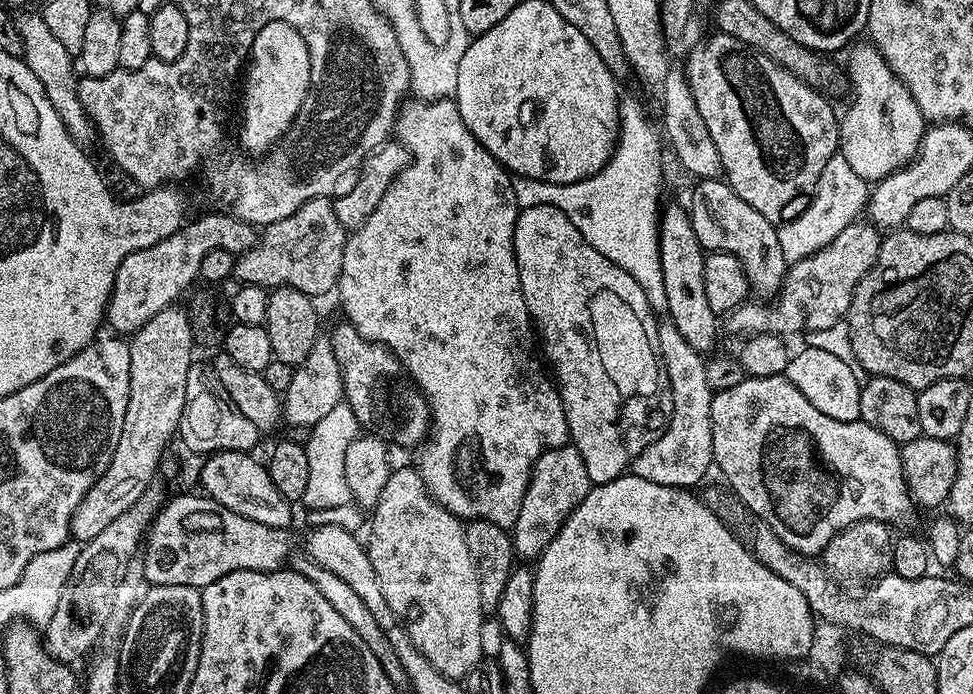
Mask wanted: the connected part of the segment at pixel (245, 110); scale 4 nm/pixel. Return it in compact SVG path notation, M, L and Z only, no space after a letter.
M270 22L258 30L252 43L252 51L246 61L246 71L242 76L244 97L240 100L240 144L245 153L264 152L277 143L276 139L291 126L305 107L304 99L310 86L310 54L306 50L306 42L302 42L302 34L294 30L294 26L286 26L286 22Z

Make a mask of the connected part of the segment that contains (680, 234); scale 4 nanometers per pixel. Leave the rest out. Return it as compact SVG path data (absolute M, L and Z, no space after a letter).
M665 203L660 214L660 257L662 258L662 282L666 282L666 315L678 332L694 350L701 354L713 351L716 339L722 332L718 314L710 310L710 301L706 298L702 270L704 269L705 248L694 234L694 226L687 211L676 204Z

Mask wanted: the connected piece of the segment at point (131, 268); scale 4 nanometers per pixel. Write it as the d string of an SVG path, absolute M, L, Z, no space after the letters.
M212 210L209 216L191 220L168 238L162 238L162 242L139 248L134 250L134 254L124 257L122 266L118 266L118 274L114 278L112 297L108 299L106 324L116 331L113 333L137 332L143 324L150 322L150 318L154 318L154 314L158 314L158 310L175 305L176 298L193 287L192 279L195 281L199 277L202 258L210 254L210 250L239 254L256 246L257 229L237 216Z

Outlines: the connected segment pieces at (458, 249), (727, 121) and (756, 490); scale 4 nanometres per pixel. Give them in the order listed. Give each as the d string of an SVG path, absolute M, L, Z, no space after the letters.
M412 98L401 104L394 125L394 136L408 149L410 163L397 174L396 181L388 187L386 194L382 194L370 218L366 218L366 222L362 222L359 228L345 239L342 270L334 292L335 295L340 295L340 304L348 315L345 316L347 323L352 324L354 330L362 334L362 338L380 344L395 354L400 359L400 367L406 373L407 379L428 398L430 431L424 443L419 445L414 461L414 467L419 472L422 482L428 487L428 492L447 512L453 512L461 521L485 520L511 529L518 518L518 510L522 506L522 498L528 489L528 479L532 476L532 467L536 465L536 459L546 450L565 447L570 440L564 404L560 400L557 385L550 379L538 355L538 340L530 327L528 307L522 294L522 282L518 278L518 262L514 258L514 230L518 209L512 189L513 177L507 168L503 168L479 144L474 134L470 134L453 99Z
M715 35L694 45L686 63L686 75L698 106L698 114L702 114L702 122L706 122L710 138L714 138L714 146L718 146L718 158L722 158L724 167L722 176L734 194L750 202L750 206L754 206L762 218L773 222L783 221L786 216L784 211L799 196L807 197L815 192L826 162L837 155L840 147L838 112L836 116L823 91L802 83L793 72L766 54L738 42L738 38Z
M783 375L745 378L742 382L738 382L738 386L730 386L730 390L715 393L712 398L712 433L714 434L712 459L715 467L717 469L720 467L721 474L728 479L727 487L735 492L737 500L741 500L752 515L766 522L766 526L770 526L770 530L774 530L774 534L778 534L778 538L786 542L786 546L801 552L804 556L819 557L830 542L830 538L834 538L834 534L838 534L854 522L881 520L883 524L897 526L896 524L902 523L911 514L912 508L914 509L914 501L908 495L908 484L904 480L900 445L886 438L882 430L874 430L874 426L864 423L861 419L835 421L834 418L827 417L822 411L816 410Z

